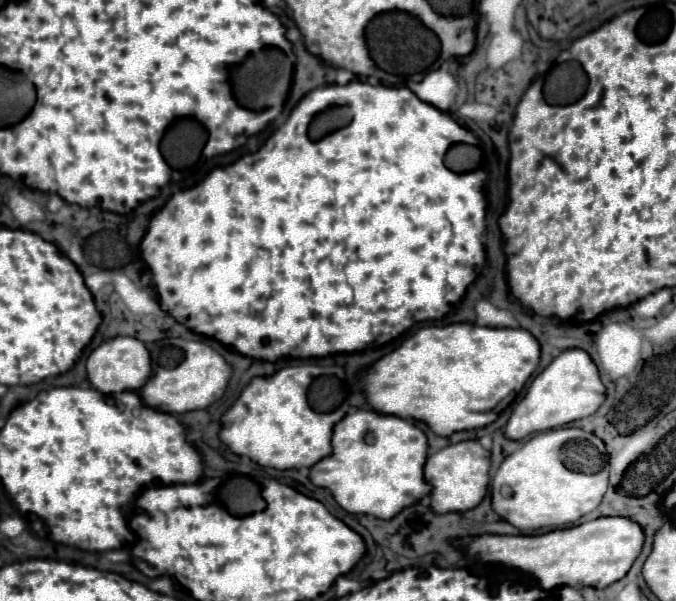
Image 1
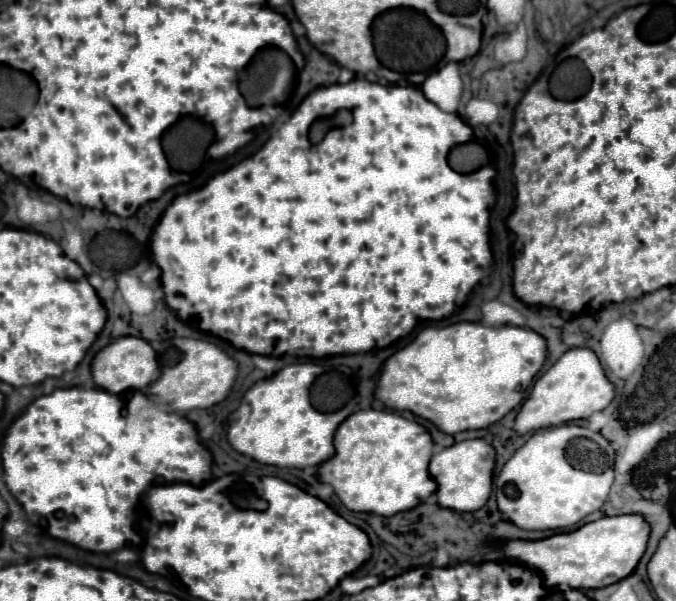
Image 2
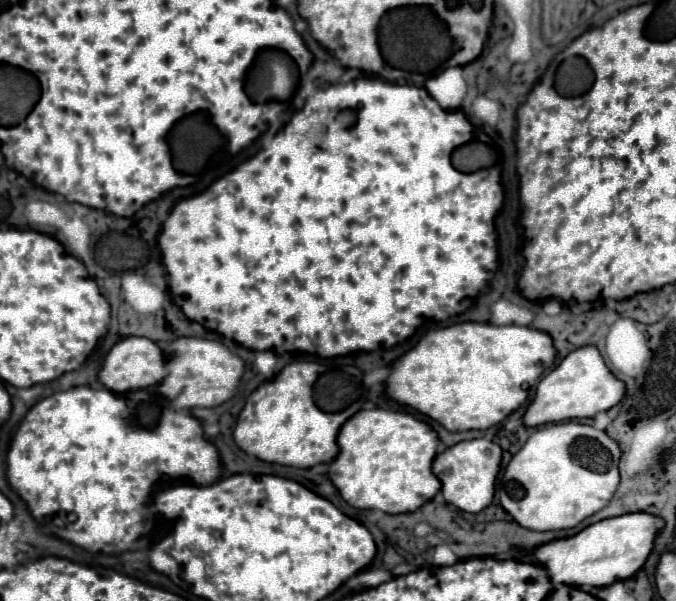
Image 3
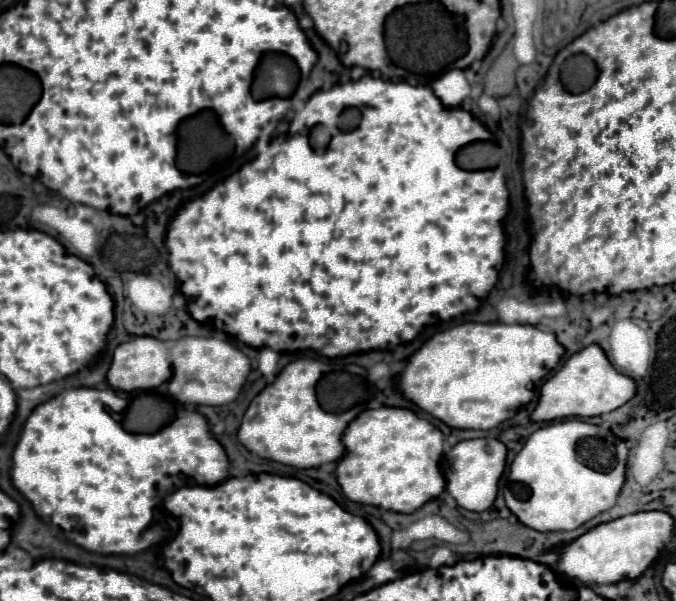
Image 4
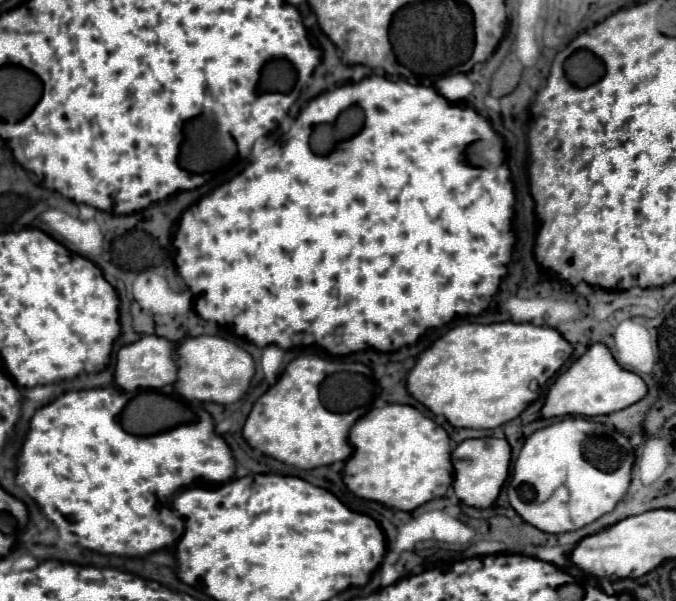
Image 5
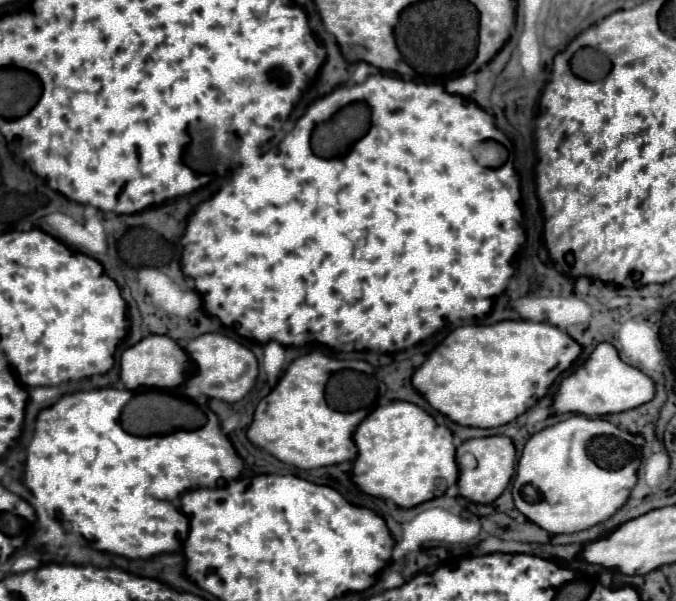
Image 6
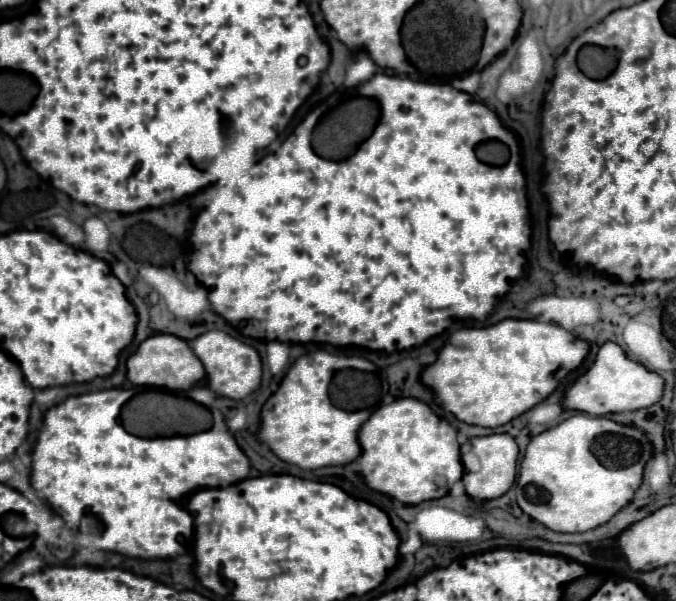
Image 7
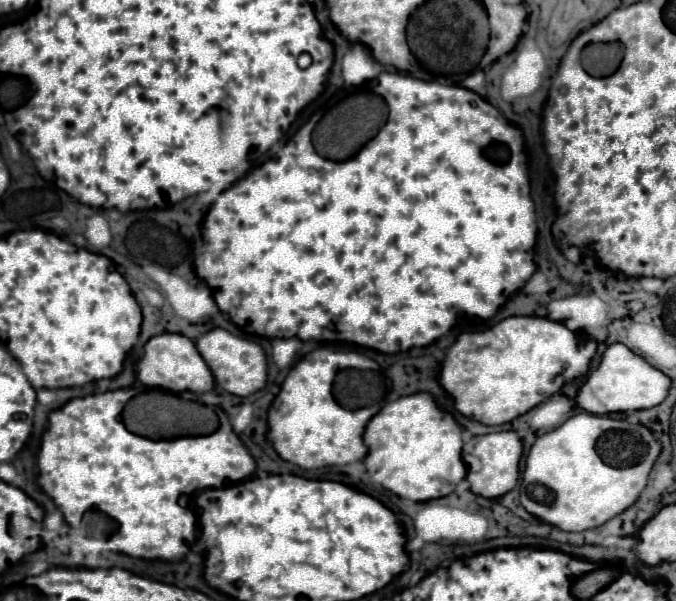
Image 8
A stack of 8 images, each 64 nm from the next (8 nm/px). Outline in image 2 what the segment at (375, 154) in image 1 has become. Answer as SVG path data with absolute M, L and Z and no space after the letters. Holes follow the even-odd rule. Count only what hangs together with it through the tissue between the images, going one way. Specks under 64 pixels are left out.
M358 78L352 80L352 82L348 82L348 84L332 84L330 86L319 87L318 90L314 90L314 92L298 106L298 112L280 128L278 138L268 140L268 144L266 144L260 152L256 152L254 156L242 160L240 164L236 164L236 166L230 168L228 172L216 174L202 190L196 190L196 192L192 192L192 194L178 196L178 198L168 206L168 210L164 212L164 216L160 218L160 222L158 222L158 226L154 228L154 234L152 234L152 252L154 252L154 256L156 256L156 264L162 268L162 288L164 288L164 294L166 294L166 304L168 304L172 310L178 312L180 320L184 320L184 322L186 322L186 320L188 320L188 322L196 322L204 332L210 332L210 334L214 334L214 336L218 336L218 338L222 338L222 340L228 340L228 342L232 342L234 346L238 346L238 348L242 348L242 350L246 350L246 352L264 354L264 356L284 356L284 354L296 356L296 354L302 352L302 356L322 358L322 356L340 356L356 354L356 352L368 352L368 350L374 350L376 344L378 344L378 348L386 348L386 346L390 346L392 342L396 342L398 338L408 336L408 334L414 330L414 326L416 326L418 322L422 322L422 320L444 320L444 318L448 318L448 316L458 312L454 310L459 310L466 305L474 286L476 286L482 278L487 277L491 273L490 210L492 210L492 206L494 206L494 202L496 202L496 194L494 194L494 186L492 186L492 180L494 180L494 176L496 175L496 168L494 164L493 167L491 166L489 152L488 164L482 166L482 168L478 168L478 170L474 170L474 172L454 172L454 170L450 168L450 162L448 162L448 156L450 156L450 152L454 150L454 146L460 146L460 144L464 146L464 144L468 144L468 142L478 142L478 144L482 144L482 146L486 148L484 141L474 134L473 129L470 128L458 114L442 112L434 102L430 102L430 100L420 92L420 88L414 88L414 86L380 86L380 84L374 84L374 82L368 82L368 80L358 80ZM340 109L350 109L350 112L352 112L352 118L354 118L354 120L352 120L350 126L346 126L346 128L332 127L326 134L327 136L324 137L310 136L311 133L309 133L309 131L312 125L316 121L324 119L320 117L332 117Z

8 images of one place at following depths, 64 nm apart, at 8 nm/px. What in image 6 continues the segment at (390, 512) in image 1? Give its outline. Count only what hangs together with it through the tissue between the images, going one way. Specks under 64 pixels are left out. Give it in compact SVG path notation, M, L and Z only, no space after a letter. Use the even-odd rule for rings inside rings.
M390 402L376 408L354 434L358 458L354 460L354 482L366 494L392 500L402 508L412 508L442 496L458 480L456 446L452 432L438 424L424 408L412 402Z

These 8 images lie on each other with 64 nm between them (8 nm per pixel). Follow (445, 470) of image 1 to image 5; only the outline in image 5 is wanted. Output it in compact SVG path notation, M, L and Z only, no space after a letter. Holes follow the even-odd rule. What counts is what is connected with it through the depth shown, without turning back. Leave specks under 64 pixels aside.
M504 438L464 440L452 452L454 492L456 492L456 496L468 506L476 506L476 508L492 506L492 502L498 498L498 494L502 490L502 484L508 478L510 460L512 460L512 448Z

